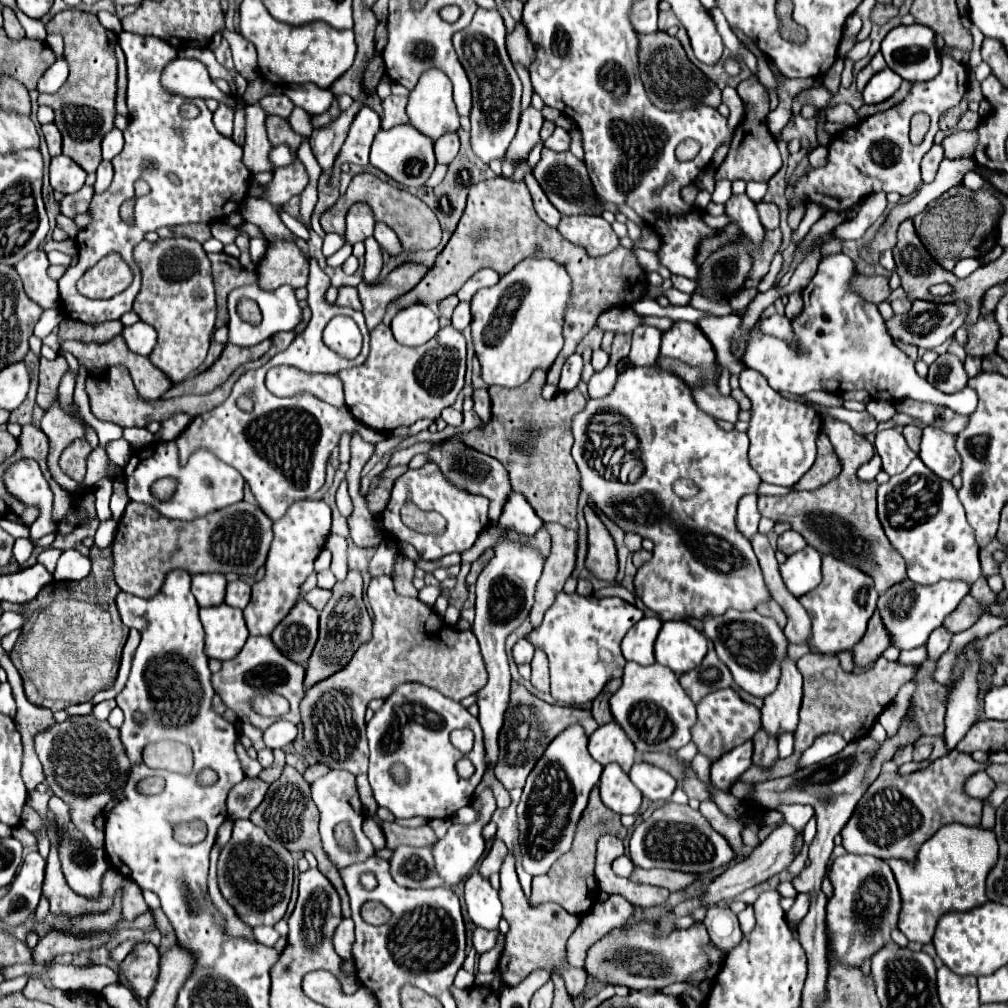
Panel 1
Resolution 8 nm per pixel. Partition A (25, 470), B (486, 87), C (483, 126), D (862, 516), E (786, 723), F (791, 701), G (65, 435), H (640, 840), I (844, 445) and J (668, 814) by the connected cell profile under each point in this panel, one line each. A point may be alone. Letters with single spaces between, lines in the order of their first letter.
A
B C
D I
E F
G
H J

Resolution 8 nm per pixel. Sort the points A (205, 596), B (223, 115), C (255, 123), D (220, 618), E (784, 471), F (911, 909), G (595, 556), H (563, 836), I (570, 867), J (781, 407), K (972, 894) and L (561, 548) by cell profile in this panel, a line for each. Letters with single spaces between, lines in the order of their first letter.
A
B
C
D
E J
F K
G
H
I
L

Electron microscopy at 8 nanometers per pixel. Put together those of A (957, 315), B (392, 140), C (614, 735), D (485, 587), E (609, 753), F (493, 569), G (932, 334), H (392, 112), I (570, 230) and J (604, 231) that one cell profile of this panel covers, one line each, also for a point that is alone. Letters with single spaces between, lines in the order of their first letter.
A G
B
C E
D F
H
I J

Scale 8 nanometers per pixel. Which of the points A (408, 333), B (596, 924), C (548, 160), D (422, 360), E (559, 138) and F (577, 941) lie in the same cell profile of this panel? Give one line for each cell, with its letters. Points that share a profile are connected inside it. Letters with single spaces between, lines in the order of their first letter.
A
B F
C
D
E

